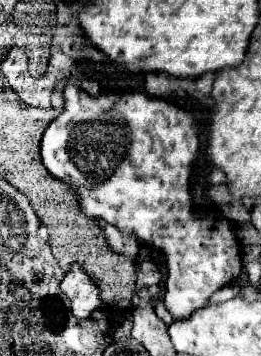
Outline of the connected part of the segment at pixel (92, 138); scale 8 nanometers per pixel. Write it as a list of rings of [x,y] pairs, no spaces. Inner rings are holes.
[[[68,85],[64,89],[64,111],[58,115],[58,119],[54,119],[50,123],[50,127],[46,129],[44,137],[42,137],[42,161],[46,165],[46,169],[60,181],[72,185],[78,191],[80,197],[80,209],[86,215],[92,215],[96,219],[104,219],[106,223],[116,225],[120,231],[132,231],[136,233],[144,243],[160,249],[166,255],[166,265],[168,265],[168,279],[166,279],[166,293],[164,293],[164,305],[170,311],[174,321],[182,321],[182,319],[190,319],[190,315],[202,307],[208,305],[208,299],[214,291],[232,285],[238,277],[240,277],[240,269],[242,269],[242,257],[240,257],[240,249],[238,249],[238,239],[236,233],[232,229],[232,223],[222,219],[218,213],[210,213],[202,219],[196,219],[192,209],[190,209],[190,169],[192,169],[192,161],[198,155],[198,147],[200,147],[200,139],[198,139],[198,125],[194,121],[194,115],[188,111],[178,109],[172,103],[166,103],[162,99],[154,99],[148,97],[146,93],[108,93],[108,95],[98,95],[98,97],[90,97],[88,93],[84,93],[82,89],[78,89],[76,85]]]

